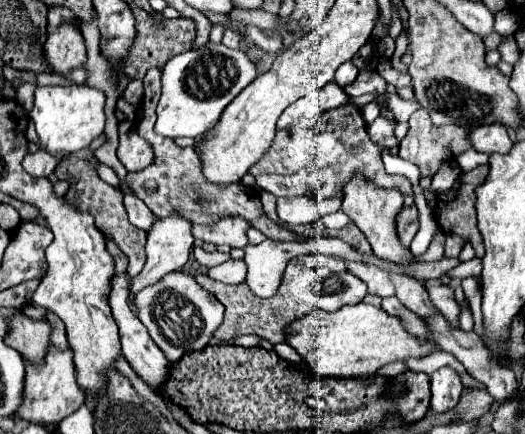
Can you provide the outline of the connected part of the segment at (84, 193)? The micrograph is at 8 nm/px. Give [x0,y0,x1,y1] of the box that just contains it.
[65,148,147,276]

